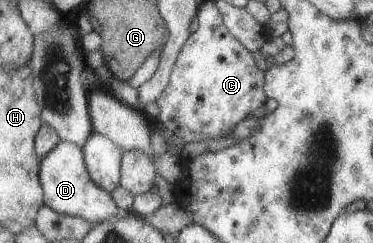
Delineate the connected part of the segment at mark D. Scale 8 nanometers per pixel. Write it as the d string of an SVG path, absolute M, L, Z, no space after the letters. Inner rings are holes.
M60 141L48 154L39 159L39 183L43 192L43 204L58 214L84 218L88 222L101 223L110 219L125 216L126 212L120 210L110 194L96 186L90 180L84 164L82 149L70 142Z

